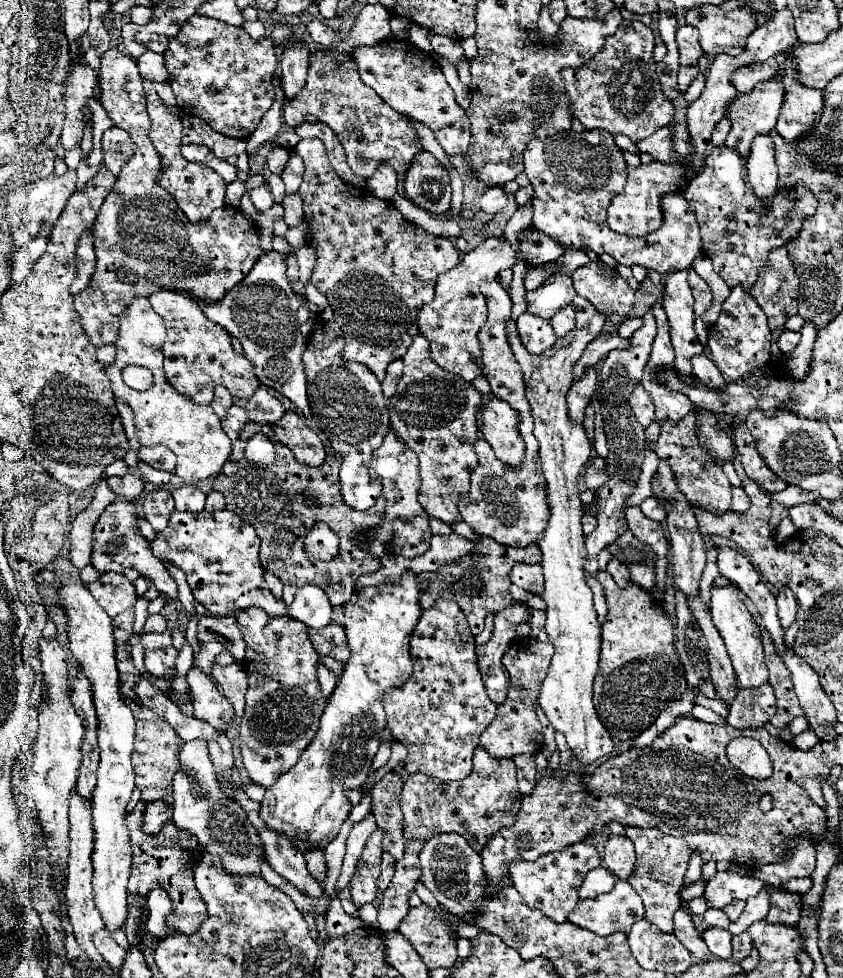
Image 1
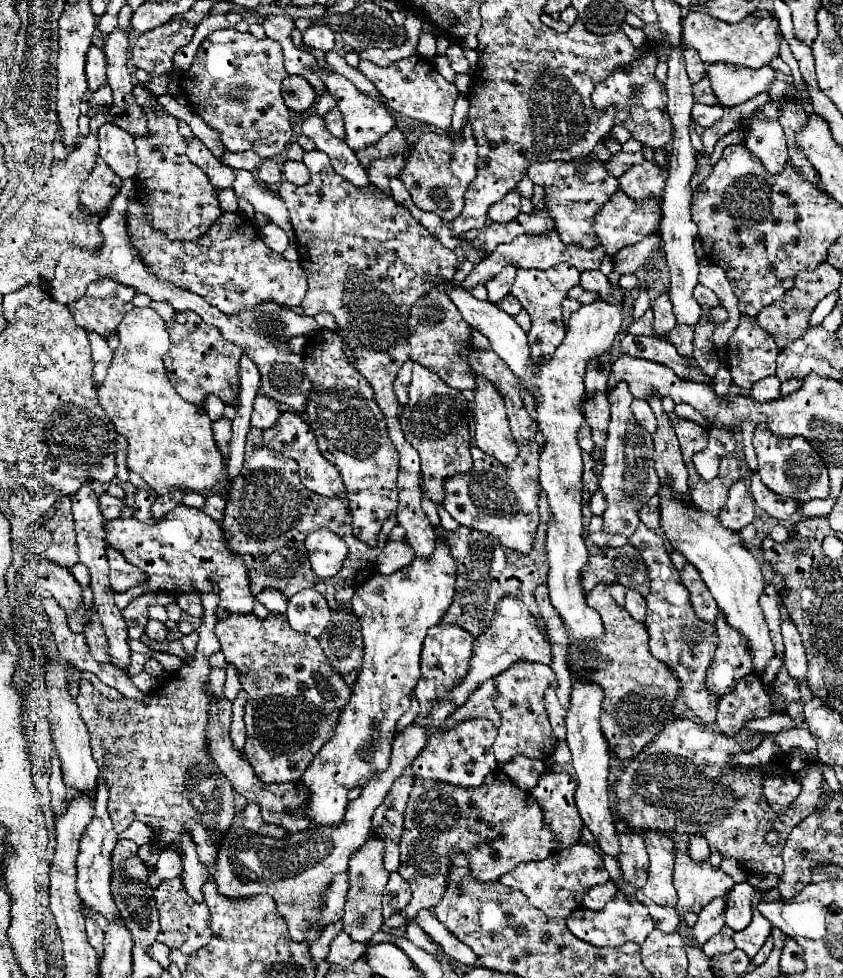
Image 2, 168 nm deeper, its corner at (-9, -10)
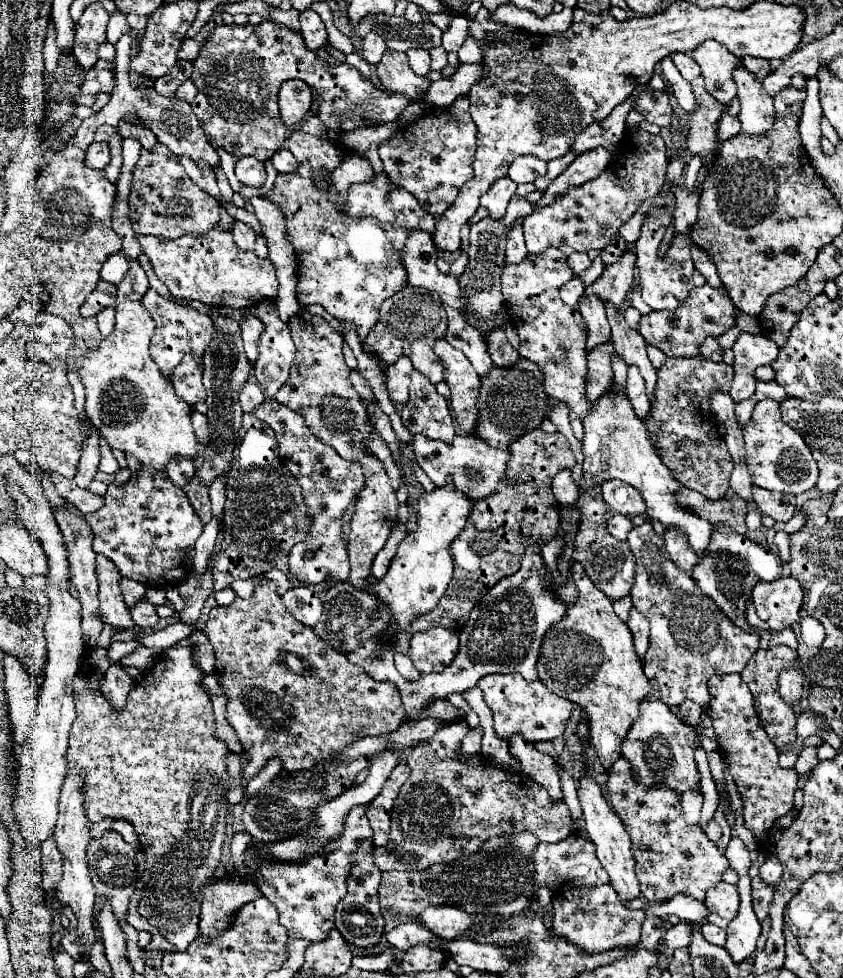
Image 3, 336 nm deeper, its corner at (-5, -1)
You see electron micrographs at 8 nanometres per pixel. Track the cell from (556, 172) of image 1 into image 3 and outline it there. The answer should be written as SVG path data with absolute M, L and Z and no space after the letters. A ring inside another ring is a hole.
M518 156L508 170L508 176L517 184L533 183L537 177L542 177L548 172L548 162L536 156Z

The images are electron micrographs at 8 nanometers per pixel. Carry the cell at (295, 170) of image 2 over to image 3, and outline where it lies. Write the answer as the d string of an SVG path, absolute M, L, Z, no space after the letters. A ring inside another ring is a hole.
M282 148L282 150L278 150L274 156L272 156L272 166L278 170L278 172L282 172L282 174L288 174L288 172L294 172L296 168L298 168L298 160L292 156L292 152L290 150L286 150L286 148Z

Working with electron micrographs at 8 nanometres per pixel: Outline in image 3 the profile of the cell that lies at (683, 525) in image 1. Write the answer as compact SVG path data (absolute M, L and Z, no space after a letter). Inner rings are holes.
M606 308L608 314L608 322L612 328L612 344L616 348L616 354L626 362L626 366L636 366L640 370L640 374L646 380L646 392L650 402L654 402L654 388L656 388L656 368L650 364L648 356L646 356L646 346L644 346L644 338L630 330L628 324L624 322L624 316L616 310L616 308Z

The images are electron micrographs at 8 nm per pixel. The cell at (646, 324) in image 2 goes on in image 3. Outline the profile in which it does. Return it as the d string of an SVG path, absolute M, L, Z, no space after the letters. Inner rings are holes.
M636 286L636 288L634 288L634 292L630 294L630 306L638 308L642 314L652 312L652 310L650 310L650 306L648 306L648 304L642 300L642 296L640 296L640 286Z

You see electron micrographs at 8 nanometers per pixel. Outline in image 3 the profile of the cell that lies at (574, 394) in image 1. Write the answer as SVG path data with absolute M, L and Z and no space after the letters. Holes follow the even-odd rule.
M588 298L578 304L582 320L586 324L586 352L590 352L594 346L600 346L610 340L610 328L606 320L604 304L596 298Z

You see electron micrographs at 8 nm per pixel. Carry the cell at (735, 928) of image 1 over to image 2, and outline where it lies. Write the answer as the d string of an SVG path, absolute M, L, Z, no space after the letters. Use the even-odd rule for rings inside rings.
M760 895L754 897L754 903L752 903L752 913L754 915L752 915L750 925L744 931L740 931L740 933L736 933L732 937L732 939L736 939L736 947L746 951L748 957L754 957L760 951L760 947L764 945L764 941L766 941L766 937L768 937L768 933L772 929L770 921L764 919L764 915L756 909L758 901L760 901Z

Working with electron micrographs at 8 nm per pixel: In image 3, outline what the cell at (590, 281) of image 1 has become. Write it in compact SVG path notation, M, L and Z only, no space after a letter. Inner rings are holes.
M574 252L572 256L568 256L568 266L574 270L574 274L580 274L580 272L588 270L590 264L592 264L590 258L586 254L582 254L582 252Z

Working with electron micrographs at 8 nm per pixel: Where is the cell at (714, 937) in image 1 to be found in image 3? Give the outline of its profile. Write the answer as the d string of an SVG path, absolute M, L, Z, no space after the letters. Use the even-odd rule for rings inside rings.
M710 922L702 924L700 932L702 932L702 936L704 936L708 942L712 942L712 944L724 946L724 942L726 942L726 930L722 930L722 928L718 928L718 926L710 924Z

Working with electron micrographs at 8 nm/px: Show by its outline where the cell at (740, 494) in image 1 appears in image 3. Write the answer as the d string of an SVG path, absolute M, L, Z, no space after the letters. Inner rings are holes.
M686 488L684 500L688 500L688 508L692 508L692 512L700 512L700 516L708 518L712 524L724 524L740 534L746 534L744 518L748 506L734 490L728 490L728 494L720 500L708 500L700 492Z

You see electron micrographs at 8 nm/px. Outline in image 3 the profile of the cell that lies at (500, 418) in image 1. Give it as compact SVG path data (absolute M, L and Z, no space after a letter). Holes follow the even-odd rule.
M438 340L434 344L434 352L442 358L446 366L446 382L452 390L450 394L450 410L454 412L460 428L468 436L476 436L478 426L478 394L480 394L480 376L472 368L470 360L456 348L452 348L446 340Z

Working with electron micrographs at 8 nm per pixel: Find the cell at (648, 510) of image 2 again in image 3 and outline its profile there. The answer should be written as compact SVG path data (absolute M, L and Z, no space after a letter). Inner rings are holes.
M622 480L604 482L602 498L614 512L620 512L624 516L638 516L646 512L646 504L640 492Z

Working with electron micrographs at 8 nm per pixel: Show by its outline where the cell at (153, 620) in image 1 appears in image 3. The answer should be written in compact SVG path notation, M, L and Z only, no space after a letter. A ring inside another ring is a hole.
M140 600L140 604L136 604L136 608L130 610L130 614L132 614L134 624L136 624L138 628L142 628L142 630L154 628L156 622L160 620L158 614L156 614L156 610L154 610L154 604L148 602L148 600Z

